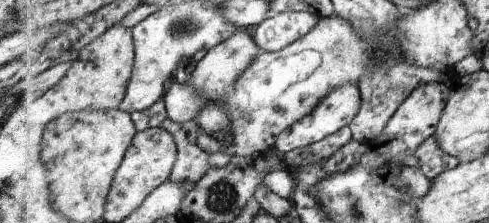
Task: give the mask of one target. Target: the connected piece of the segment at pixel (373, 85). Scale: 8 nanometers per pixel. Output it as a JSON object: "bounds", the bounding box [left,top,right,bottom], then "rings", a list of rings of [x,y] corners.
{"bounds":[350,56,452,144],"rings":[[[397,56],[385,61],[382,66],[377,66],[377,69],[373,69],[369,75],[365,75],[359,84],[362,93],[361,109],[350,125],[354,132],[354,140],[365,144],[372,142],[375,137],[379,137],[399,107],[406,102],[406,99],[417,87],[438,81],[450,82],[451,79],[452,77],[447,78],[441,71],[411,65],[409,61]]]}

